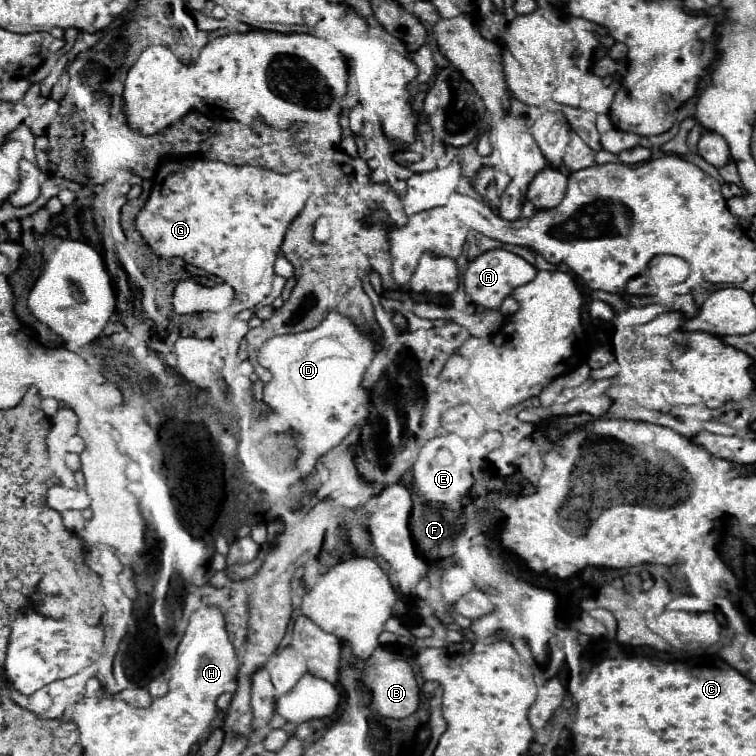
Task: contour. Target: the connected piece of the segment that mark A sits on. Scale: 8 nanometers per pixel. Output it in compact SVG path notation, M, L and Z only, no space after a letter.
M491 248L475 258L469 260L465 274L463 274L463 284L469 294L469 298L474 304L482 308L499 308L505 296L509 296L517 286L527 284L535 276L535 268L521 256L505 250L505 248Z

